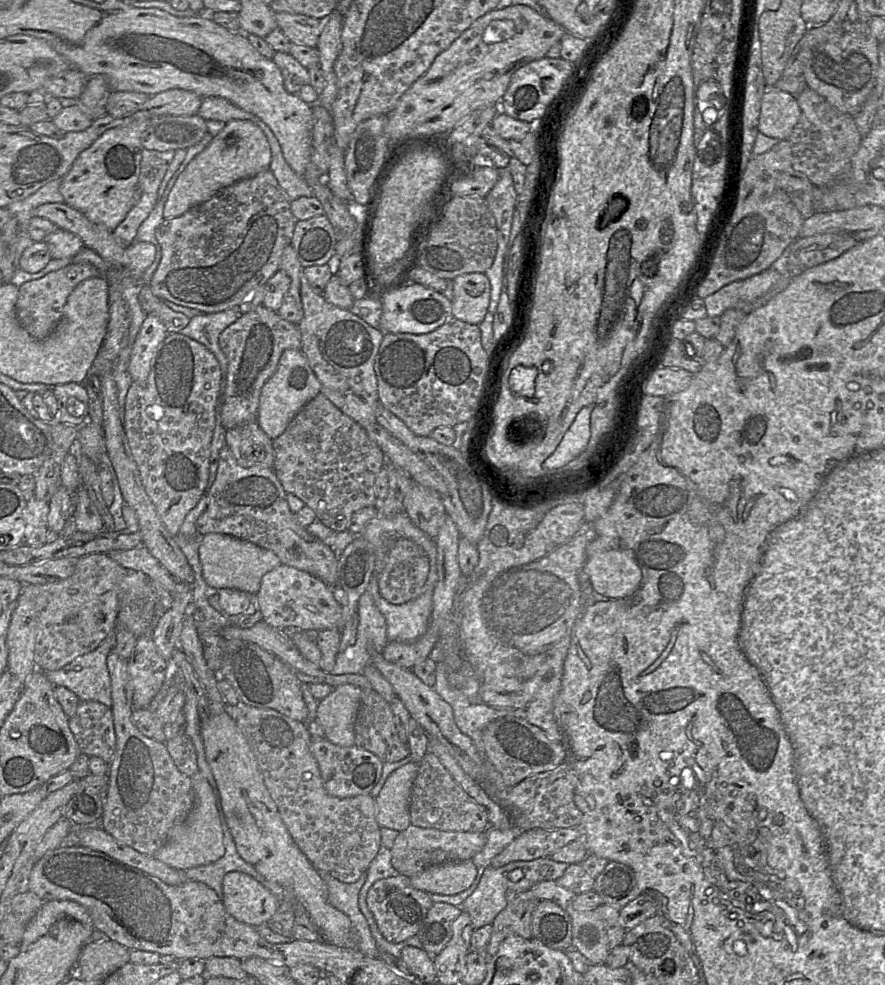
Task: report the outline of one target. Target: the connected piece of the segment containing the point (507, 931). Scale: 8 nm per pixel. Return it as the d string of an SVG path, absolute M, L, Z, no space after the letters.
M527 890L509 902L491 923L492 932L485 948L487 956L494 955L501 941L509 935L533 938L531 918L539 901L532 890Z

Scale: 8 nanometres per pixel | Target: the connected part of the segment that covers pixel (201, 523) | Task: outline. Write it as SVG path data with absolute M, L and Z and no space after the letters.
M227 445L220 450L217 463L217 474L208 492L207 506L195 523L197 534L222 533L252 542L275 553L282 564L305 571L330 587L336 587L338 556L297 522L273 469L242 467Z

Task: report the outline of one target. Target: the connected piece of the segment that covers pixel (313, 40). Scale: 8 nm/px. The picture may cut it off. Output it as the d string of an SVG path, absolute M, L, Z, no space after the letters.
M275 12L278 28L292 43L316 47L322 32L323 20L301 14Z

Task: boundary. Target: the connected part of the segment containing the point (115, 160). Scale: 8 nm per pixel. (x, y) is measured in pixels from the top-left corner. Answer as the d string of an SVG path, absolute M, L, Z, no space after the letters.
M144 119L111 128L104 132L89 148L82 151L66 175L61 179L59 192L64 203L82 212L91 222L98 226L104 226L108 230L114 231L132 206L142 159L141 137L150 122L151 119Z

